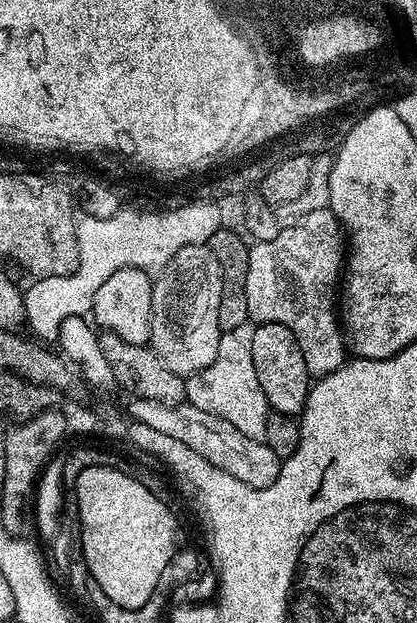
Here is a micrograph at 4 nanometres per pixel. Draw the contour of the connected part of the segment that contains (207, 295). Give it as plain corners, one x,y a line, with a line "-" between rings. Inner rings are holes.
206,244
181,248
181,252
154,275
149,345
169,372
180,376
198,374
213,364
221,337
217,308
221,308
222,291
223,269

